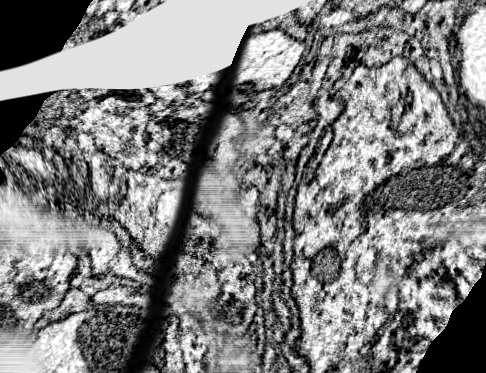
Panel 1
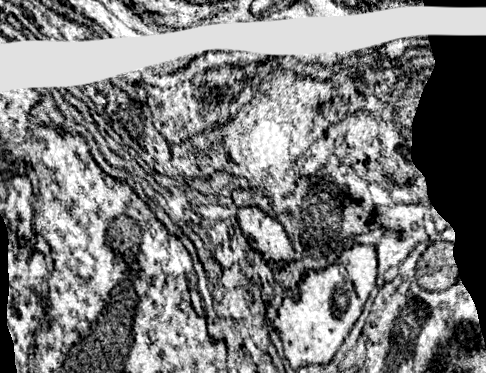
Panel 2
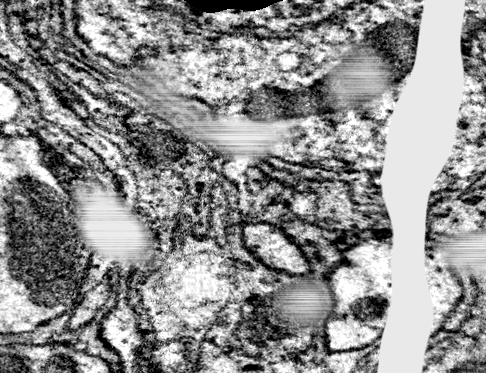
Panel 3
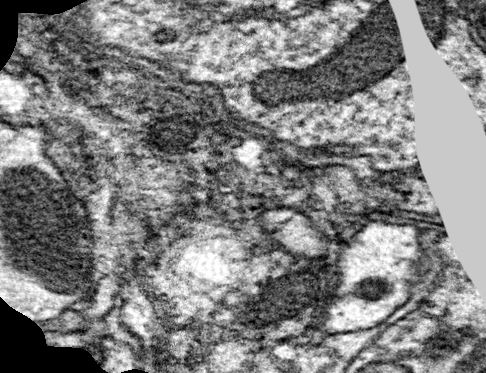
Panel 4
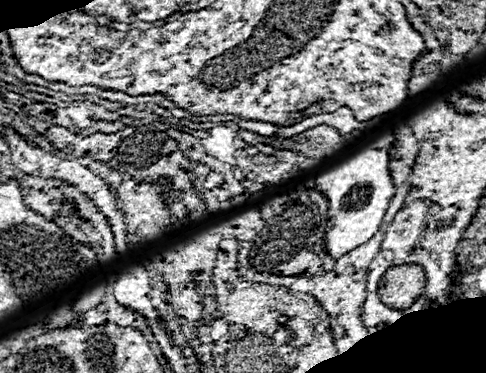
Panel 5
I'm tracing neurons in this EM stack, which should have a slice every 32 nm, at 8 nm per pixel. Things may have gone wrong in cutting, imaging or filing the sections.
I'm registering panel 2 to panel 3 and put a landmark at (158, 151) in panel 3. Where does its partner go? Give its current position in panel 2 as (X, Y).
(135, 111)

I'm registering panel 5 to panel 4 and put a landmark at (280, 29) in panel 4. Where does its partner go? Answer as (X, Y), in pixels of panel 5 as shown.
(208, 15)

